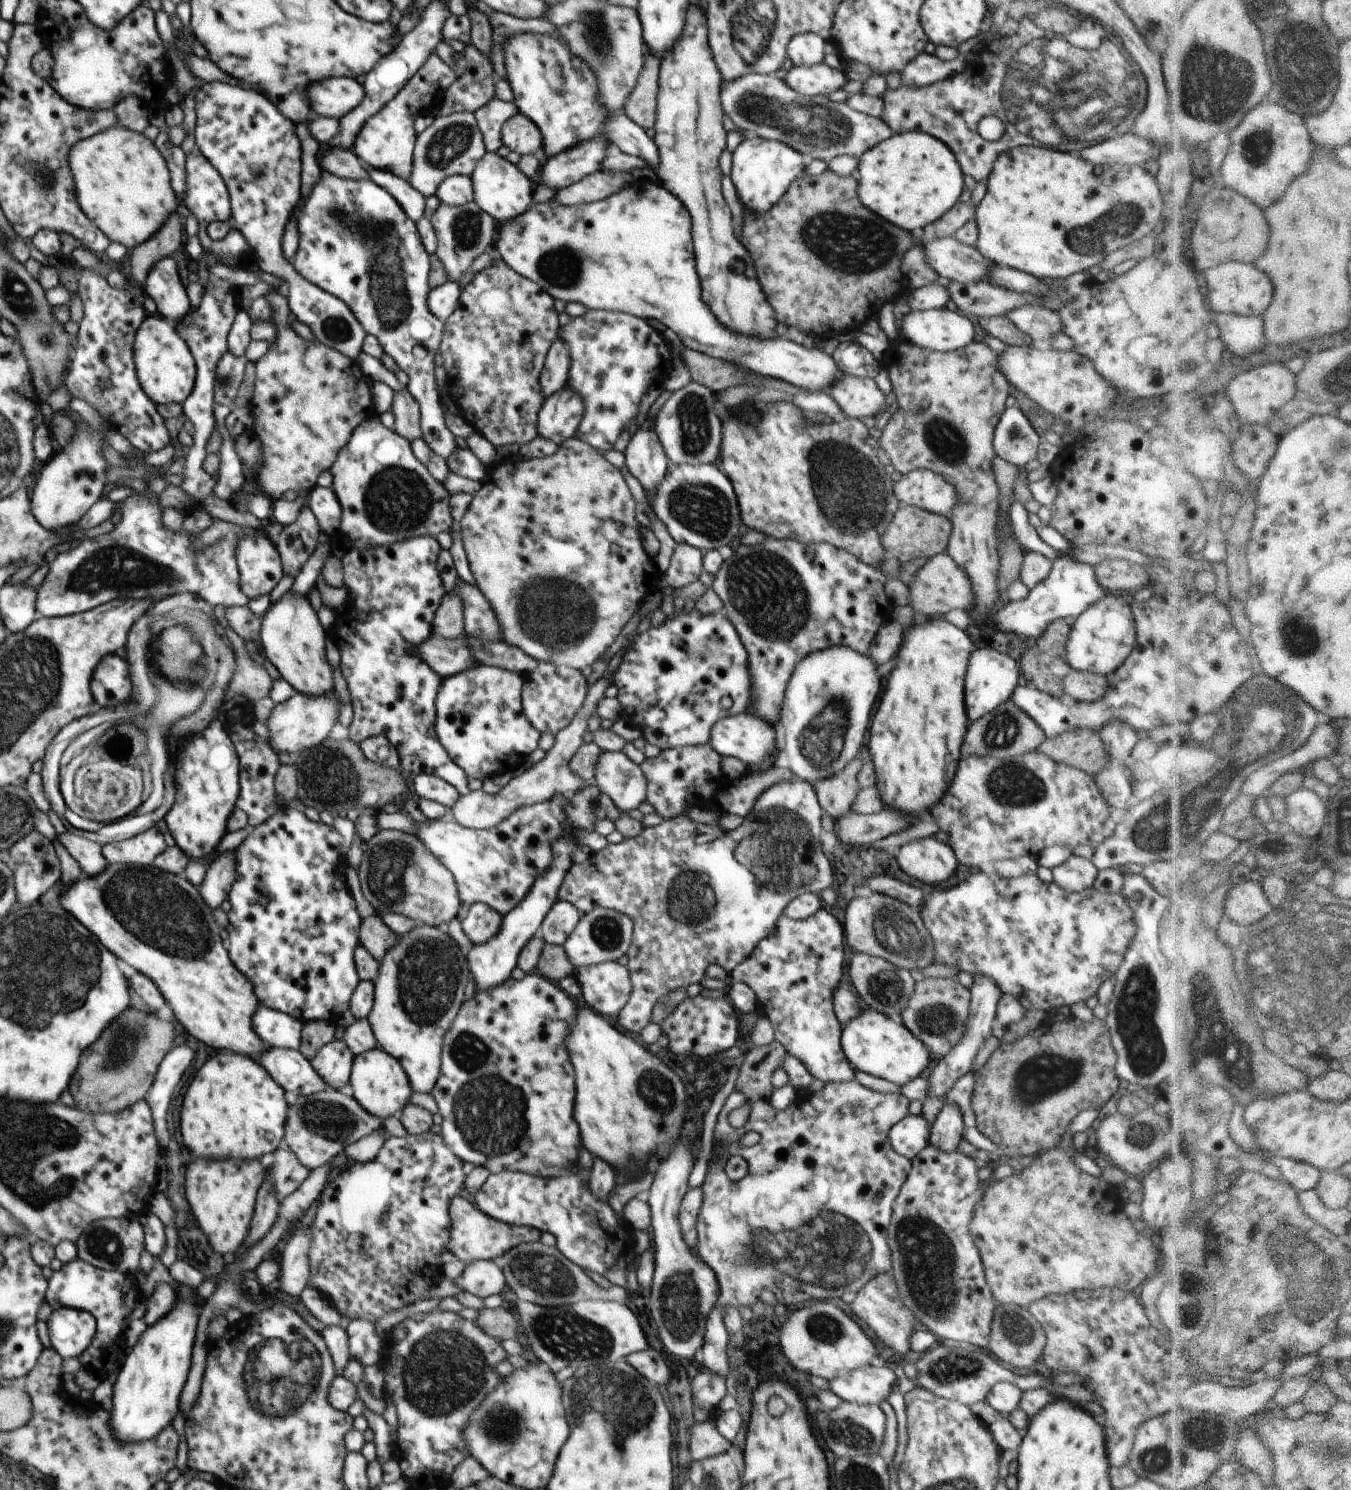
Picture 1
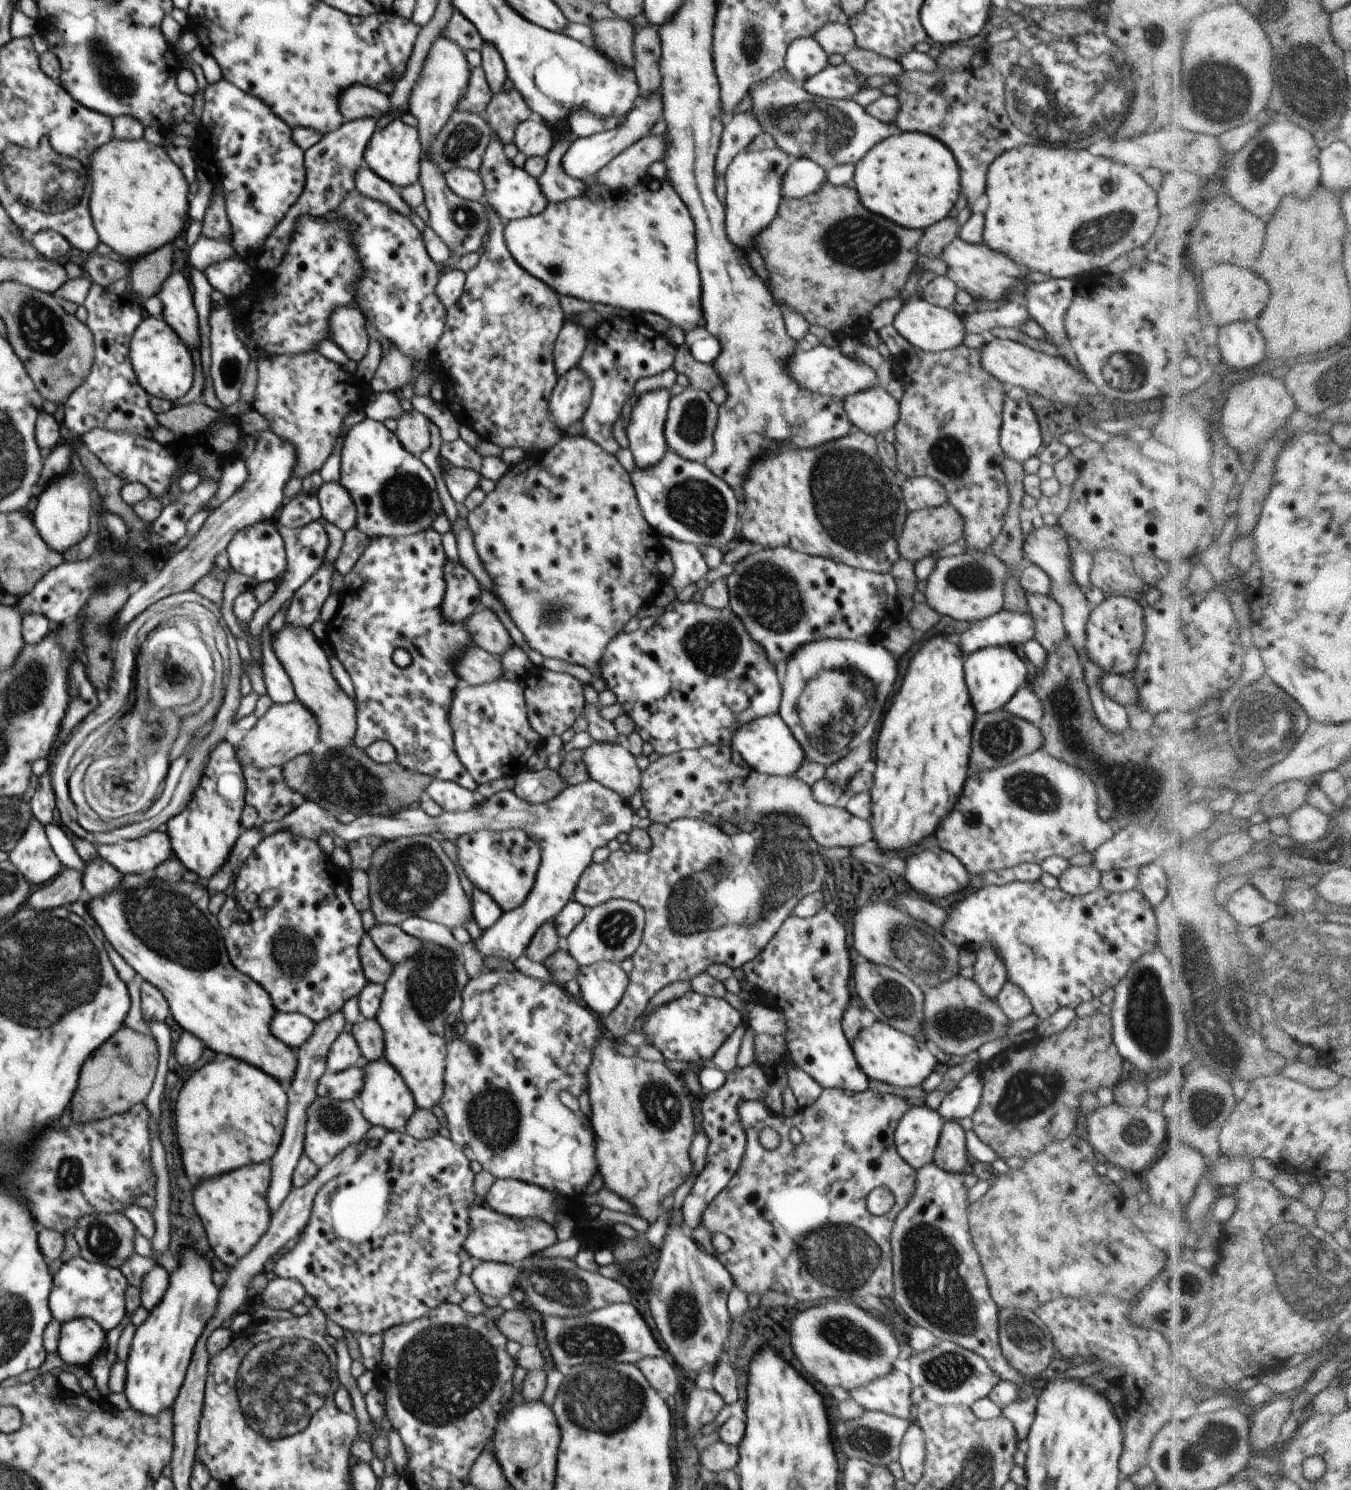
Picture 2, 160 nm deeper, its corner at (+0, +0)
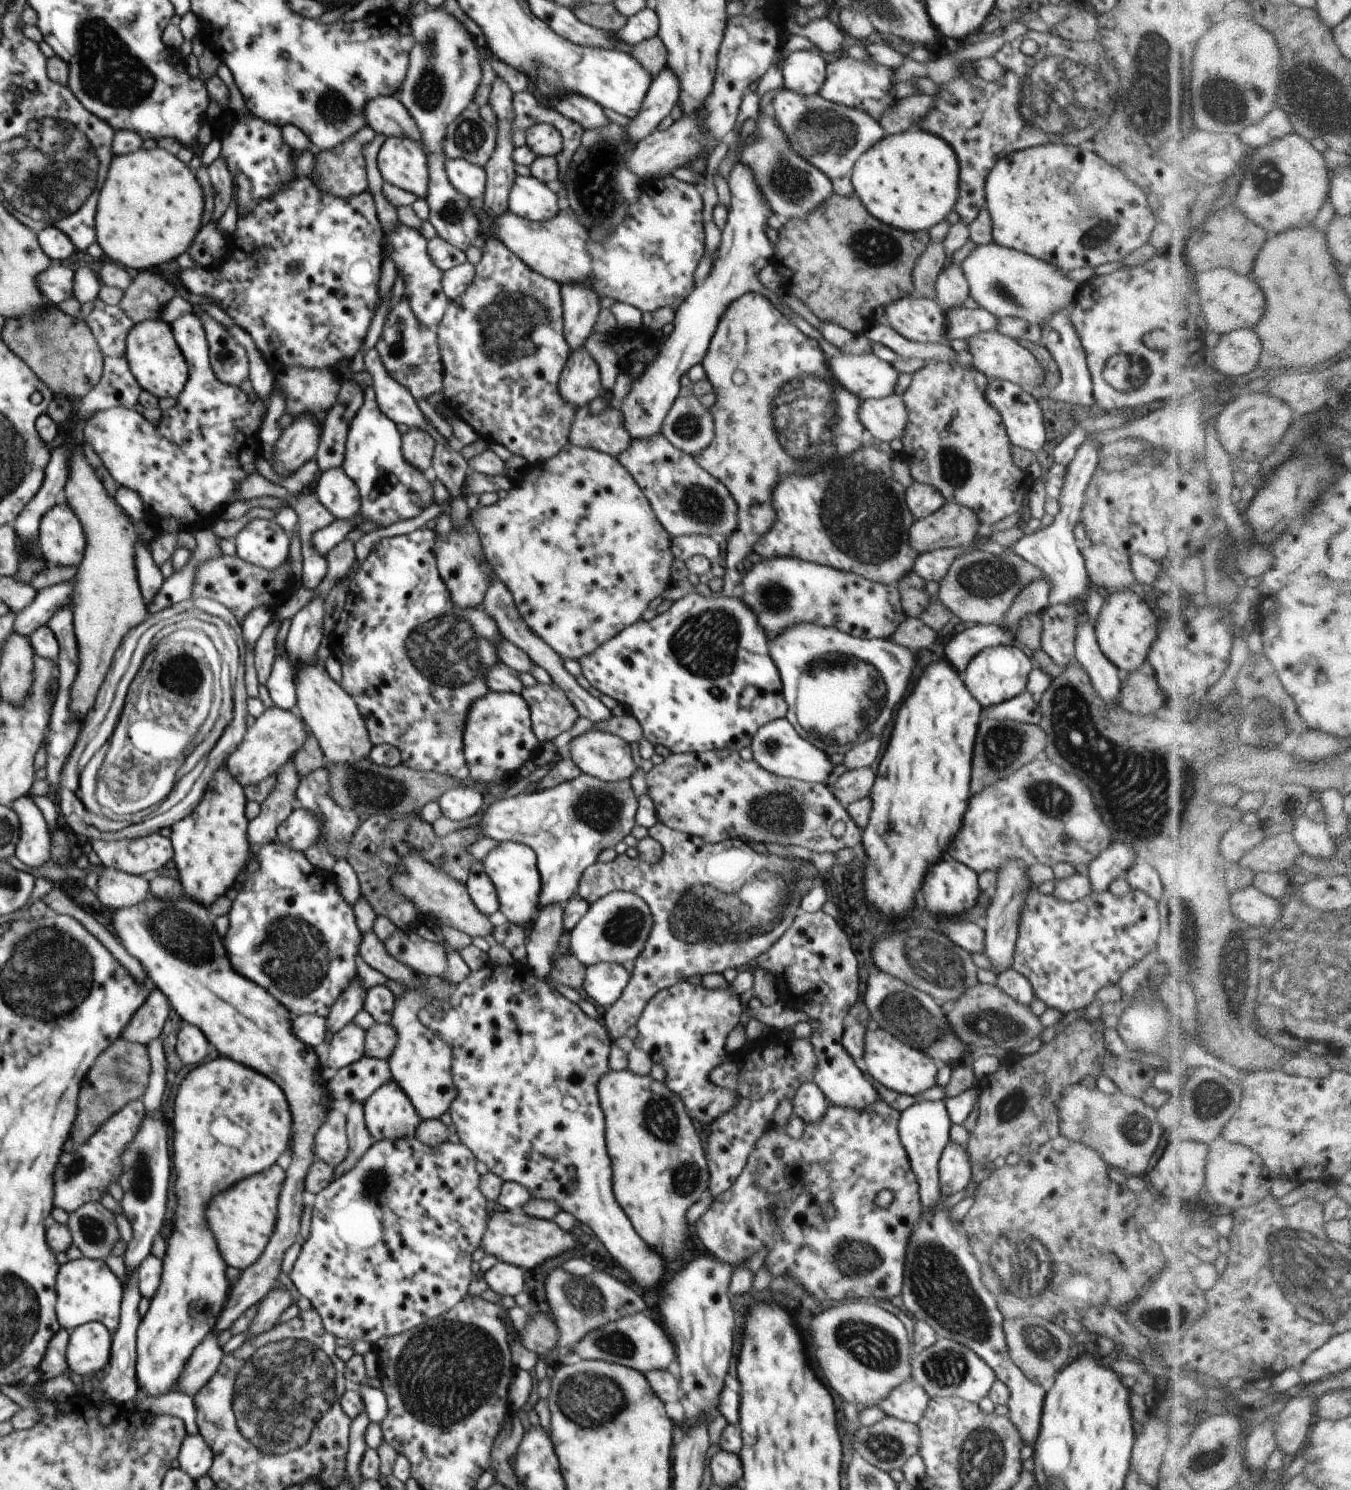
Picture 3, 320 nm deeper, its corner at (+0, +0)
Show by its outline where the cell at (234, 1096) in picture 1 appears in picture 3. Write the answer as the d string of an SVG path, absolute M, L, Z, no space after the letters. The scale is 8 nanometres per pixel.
M220 1055L216 1060L198 1065L182 1080L174 1106L174 1170L178 1205L173 1230L166 1240L163 1270L150 1309L137 1329L137 1382L139 1395L166 1395L175 1389L186 1362L210 1333L225 1308L231 1283L226 1277L227 1265L219 1252L214 1234L205 1216L210 1200L250 1176L264 1173L277 1164L280 1155L290 1148L293 1119L284 1092L270 1078L252 1068Z

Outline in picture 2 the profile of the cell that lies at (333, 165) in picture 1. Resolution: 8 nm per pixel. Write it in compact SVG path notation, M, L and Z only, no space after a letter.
M372 169L361 170L355 174L356 190L360 195L380 201L391 210L399 212L402 216L411 215L411 206L408 206L401 194L383 178L380 178Z

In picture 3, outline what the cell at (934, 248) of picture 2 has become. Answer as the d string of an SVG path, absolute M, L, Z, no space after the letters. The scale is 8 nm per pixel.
M930 242L916 261L913 269L915 295L935 301L935 283L940 272L948 264L943 243Z

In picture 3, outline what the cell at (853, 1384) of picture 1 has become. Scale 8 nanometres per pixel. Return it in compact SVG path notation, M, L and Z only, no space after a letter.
M910 1380L892 1390L891 1394L876 1406L888 1417L918 1425L926 1413L930 1400L924 1388Z

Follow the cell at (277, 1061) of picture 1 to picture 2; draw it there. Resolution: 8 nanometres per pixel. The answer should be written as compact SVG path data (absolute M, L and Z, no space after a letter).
M368 1061L343 1070L341 1073L326 1071L319 1080L316 1092L318 1097L330 1097L337 1101L352 1101L363 1089L363 1068Z

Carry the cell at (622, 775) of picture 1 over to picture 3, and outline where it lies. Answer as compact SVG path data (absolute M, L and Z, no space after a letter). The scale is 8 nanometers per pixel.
M591 729L589 732L571 740L568 756L576 764L580 773L598 778L605 782L630 779L638 769L632 758L631 745L618 736Z

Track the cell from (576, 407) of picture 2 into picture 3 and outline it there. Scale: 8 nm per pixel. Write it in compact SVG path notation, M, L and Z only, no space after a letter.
M584 347L571 352L559 379L559 394L563 401L579 407L589 405L602 394L598 364Z

